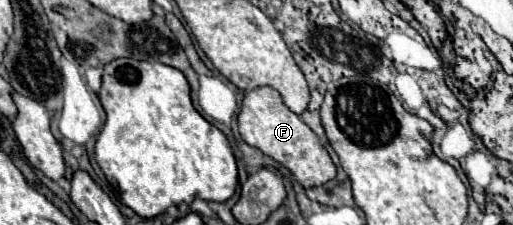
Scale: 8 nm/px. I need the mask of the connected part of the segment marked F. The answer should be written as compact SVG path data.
M261 86L245 94L239 114L239 132L249 146L259 148L263 154L289 168L303 188L323 186L337 174L335 164L327 154L325 146L319 142L317 134L301 120L301 116L297 116L285 106L281 94L271 86Z

